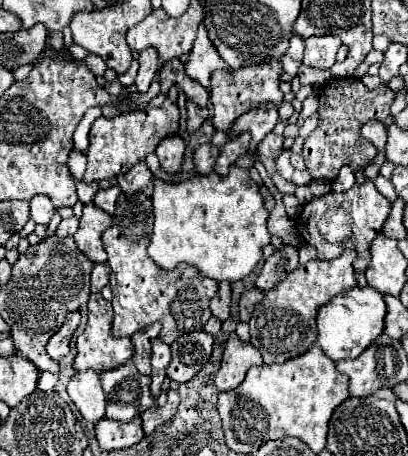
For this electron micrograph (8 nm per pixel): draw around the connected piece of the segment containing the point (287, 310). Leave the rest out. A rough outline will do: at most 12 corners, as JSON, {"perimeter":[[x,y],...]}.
{"perimeter":[[355,250],[293,270],[255,306],[265,364],[305,354],[317,312],[355,288]]}

